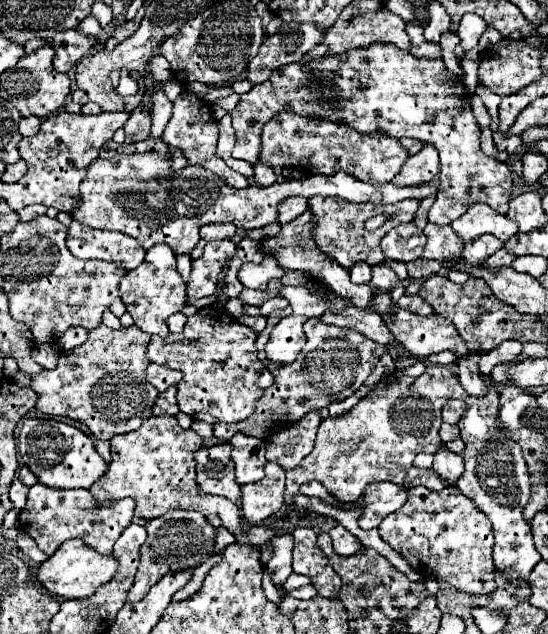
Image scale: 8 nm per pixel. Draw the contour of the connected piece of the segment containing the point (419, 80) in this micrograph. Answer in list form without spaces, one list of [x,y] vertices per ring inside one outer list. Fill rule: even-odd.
[[[370,45],[368,49],[358,49],[348,55],[348,59],[340,61],[340,57],[320,57],[310,63],[296,63],[286,65],[284,69],[276,69],[272,77],[260,85],[254,85],[250,93],[240,95],[240,103],[230,113],[232,127],[236,131],[236,147],[232,151],[234,159],[244,159],[248,163],[258,163],[260,159],[260,133],[266,121],[270,121],[272,115],[280,109],[288,109],[302,113],[306,117],[322,117],[328,121],[344,121],[358,133],[372,133],[376,129],[388,131],[390,137],[414,137],[424,143],[430,143],[440,153],[440,187],[436,195],[436,203],[430,209],[428,221],[436,223],[440,227],[450,225],[454,219],[458,219],[472,203],[484,201],[494,211],[506,213],[508,201],[512,195],[512,171],[506,163],[500,163],[480,149],[480,125],[470,109],[470,95],[464,89],[462,77],[450,73],[444,65],[444,61],[438,59],[418,59],[412,57],[408,51],[396,49],[396,45]]]

